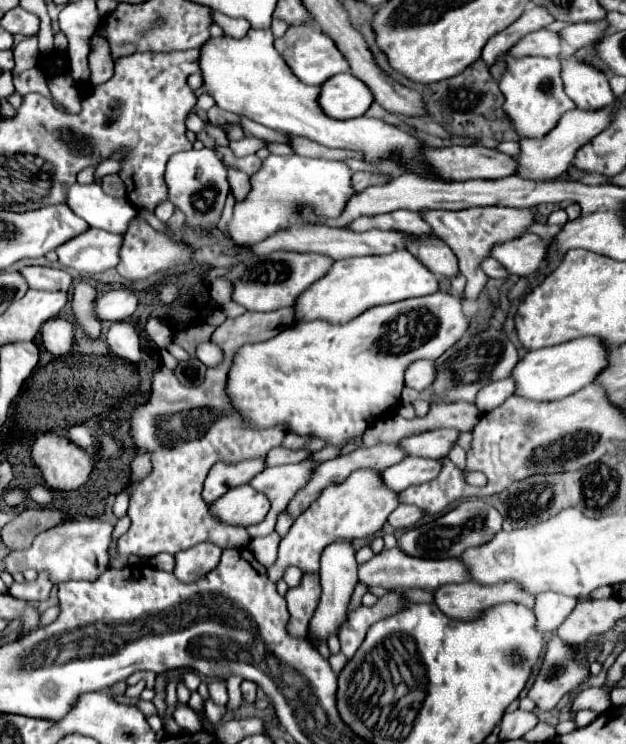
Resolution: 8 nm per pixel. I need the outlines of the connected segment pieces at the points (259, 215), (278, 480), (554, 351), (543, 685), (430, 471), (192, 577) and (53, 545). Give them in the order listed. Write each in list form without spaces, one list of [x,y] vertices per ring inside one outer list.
[[[269,155],[259,171],[251,175],[251,189],[249,195],[243,199],[243,203],[235,205],[235,215],[229,223],[229,235],[235,243],[259,243],[267,239],[269,235],[275,235],[277,231],[285,231],[285,227],[291,225],[305,225],[305,219],[301,219],[301,211],[309,207],[317,219],[337,219],[341,211],[345,209],[345,203],[349,201],[349,195],[355,195],[357,191],[351,185],[353,171],[341,163],[341,161],[323,161],[323,159],[305,159],[299,155]]]
[[[309,461],[277,467],[265,467],[259,475],[255,475],[249,481],[249,485],[255,491],[265,493],[267,499],[271,501],[271,508],[265,519],[251,527],[251,539],[268,535],[274,531],[277,515],[289,503],[293,493],[307,483],[309,475],[313,473],[313,467],[315,467],[315,463],[309,463]]]
[[[579,337],[561,345],[529,351],[525,353],[525,357],[517,361],[517,365],[511,371],[511,379],[515,381],[513,395],[521,395],[523,399],[535,399],[537,403],[563,399],[565,395],[575,393],[581,387],[593,383],[597,371],[601,371],[607,365],[607,353],[609,351],[595,337]]]
[[[553,637],[547,643],[543,667],[527,693],[539,711],[551,711],[565,693],[587,677],[587,671],[581,665],[583,655],[585,651],[581,655],[571,651],[559,637]]]
[[[405,457],[401,463],[381,471],[385,487],[393,493],[401,493],[411,485],[421,485],[435,479],[441,471],[441,463],[423,457]]]
[[[201,543],[191,549],[185,549],[175,555],[175,569],[173,575],[179,581],[193,583],[201,577],[205,577],[209,571],[213,571],[219,563],[221,549],[211,543]]]
[[[105,513],[99,517],[84,517],[63,521],[43,533],[39,533],[33,545],[25,551],[11,551],[5,557],[9,573],[35,569],[37,573],[47,573],[53,585],[63,581],[93,581],[109,565],[109,547],[113,541],[113,525],[105,519]]]

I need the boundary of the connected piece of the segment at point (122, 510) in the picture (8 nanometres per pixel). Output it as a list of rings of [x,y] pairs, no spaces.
[[[122,491],[116,496],[114,505],[113,505],[113,513],[116,517],[122,518],[126,515],[127,509],[129,506],[129,491]]]

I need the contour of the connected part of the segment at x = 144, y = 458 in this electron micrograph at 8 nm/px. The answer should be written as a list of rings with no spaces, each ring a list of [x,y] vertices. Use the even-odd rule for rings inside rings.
[[[149,453],[139,455],[134,458],[135,461],[131,462],[131,472],[135,481],[141,481],[151,471],[151,461]]]

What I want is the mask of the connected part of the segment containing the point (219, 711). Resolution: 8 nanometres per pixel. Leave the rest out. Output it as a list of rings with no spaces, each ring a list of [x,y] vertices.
[[[211,699],[205,701],[205,711],[207,711],[209,721],[215,723],[215,725],[219,725],[221,719],[223,719],[223,715],[225,715],[225,707],[223,705],[215,705]]]

